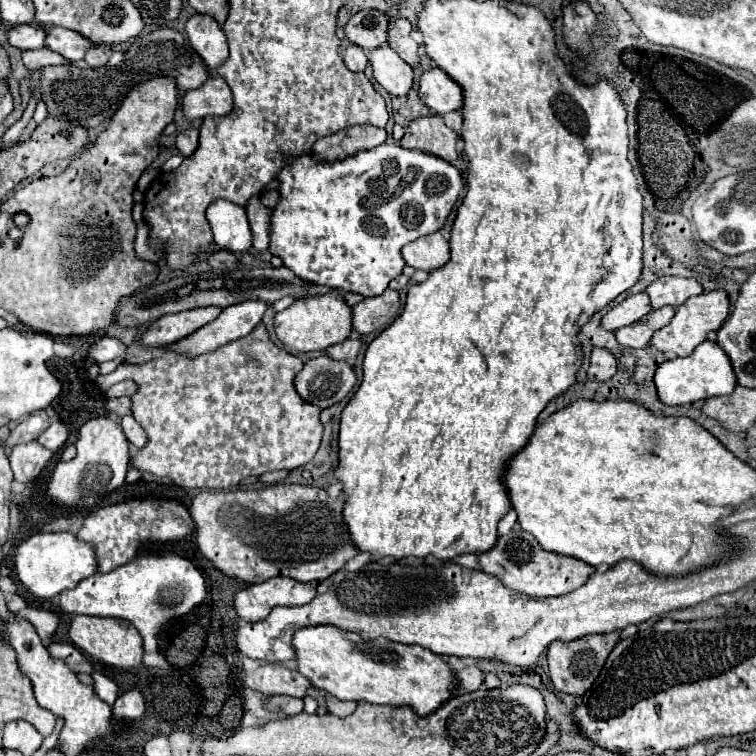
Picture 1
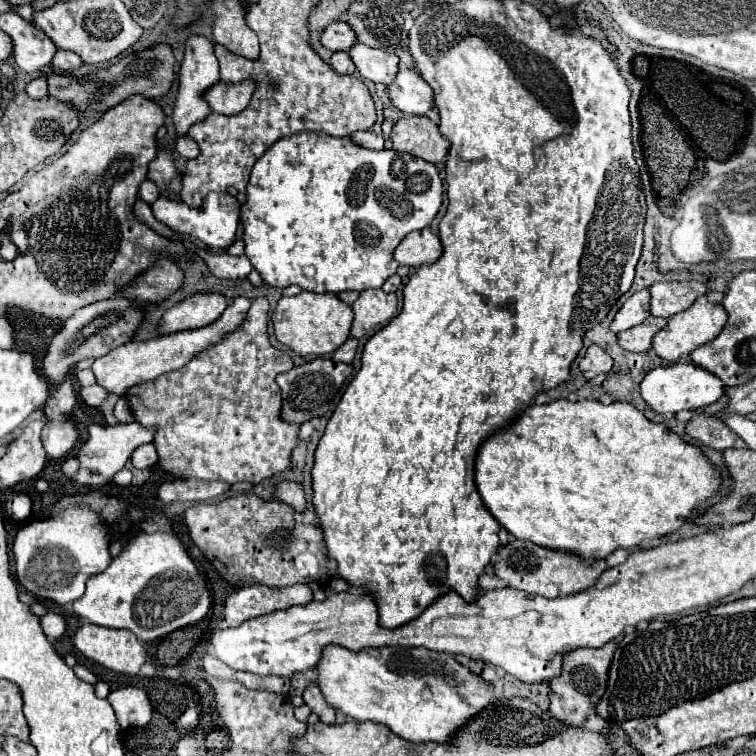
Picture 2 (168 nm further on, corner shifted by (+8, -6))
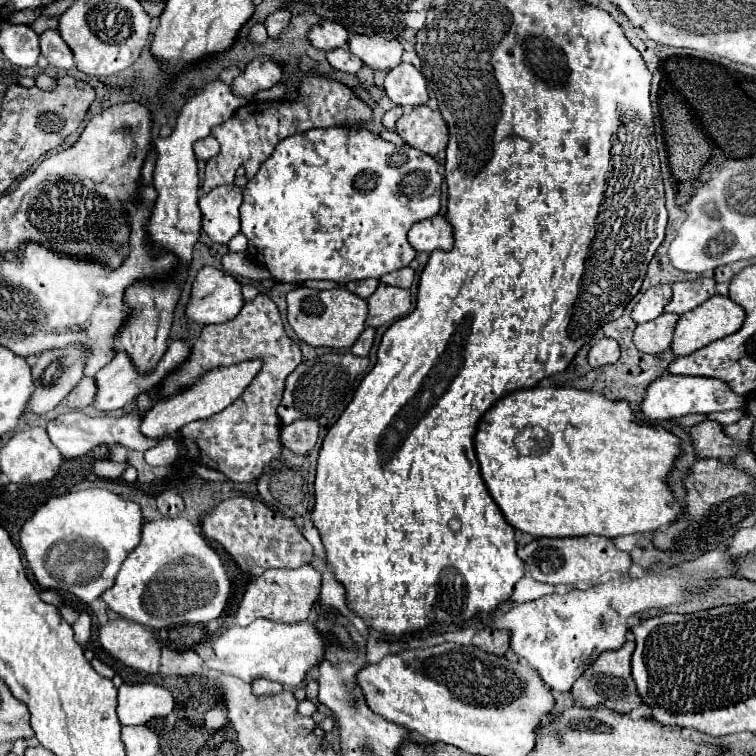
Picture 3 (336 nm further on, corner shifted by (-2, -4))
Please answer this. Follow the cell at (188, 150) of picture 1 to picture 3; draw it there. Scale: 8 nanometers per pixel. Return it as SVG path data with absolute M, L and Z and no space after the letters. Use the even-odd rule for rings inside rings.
M212 136L202 138L202 140L198 140L194 144L194 154L196 154L198 160L210 160L212 156L218 154L218 150L220 150L220 146L218 146L218 142Z

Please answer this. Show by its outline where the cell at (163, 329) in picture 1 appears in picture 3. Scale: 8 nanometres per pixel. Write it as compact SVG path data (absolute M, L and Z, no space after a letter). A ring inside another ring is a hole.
M202 268L192 284L186 318L198 324L218 324L234 318L244 306L240 284L226 272Z

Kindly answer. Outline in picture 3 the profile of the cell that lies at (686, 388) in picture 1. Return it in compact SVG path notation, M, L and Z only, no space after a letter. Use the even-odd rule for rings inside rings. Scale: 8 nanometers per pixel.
M670 372L662 374L648 386L646 398L640 408L652 420L670 420L686 414L712 414L712 412L726 412L726 410L746 412L744 396L732 392L726 382L716 378L704 378L704 376L676 376Z

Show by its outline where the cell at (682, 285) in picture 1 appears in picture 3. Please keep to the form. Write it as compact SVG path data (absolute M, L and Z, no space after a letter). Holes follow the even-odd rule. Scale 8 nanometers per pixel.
M698 278L696 282L674 282L672 284L672 300L666 306L666 312L672 314L684 314L702 302L706 302L710 296L714 296L714 280L712 278Z

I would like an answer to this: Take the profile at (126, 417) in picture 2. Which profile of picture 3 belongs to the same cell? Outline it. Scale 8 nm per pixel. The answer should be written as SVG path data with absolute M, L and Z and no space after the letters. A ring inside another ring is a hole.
M142 392L140 396L136 396L136 408L134 412L130 414L124 414L120 418L112 418L112 416L100 416L100 418L92 418L92 416L86 416L82 412L68 412L68 414L62 414L54 420L48 422L46 430L48 430L48 436L52 440L52 444L56 444L56 448L60 450L60 454L64 458L78 458L78 456L84 456L86 452L90 452L92 448L96 448L98 444L124 444L126 448L132 448L132 450L148 450L152 448L158 440L148 440L142 436L140 432L140 422L142 422L142 416L152 408L152 398L148 392Z

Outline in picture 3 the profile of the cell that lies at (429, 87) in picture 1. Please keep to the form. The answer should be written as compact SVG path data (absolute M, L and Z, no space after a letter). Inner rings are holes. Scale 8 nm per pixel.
M398 64L386 74L384 90L388 98L398 106L422 106L428 102L426 78L412 64Z

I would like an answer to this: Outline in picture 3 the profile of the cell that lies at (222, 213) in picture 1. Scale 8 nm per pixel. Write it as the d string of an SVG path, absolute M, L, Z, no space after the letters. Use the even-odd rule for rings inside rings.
M234 184L218 186L206 196L200 198L202 210L202 230L212 242L228 244L240 232L240 214L242 190Z

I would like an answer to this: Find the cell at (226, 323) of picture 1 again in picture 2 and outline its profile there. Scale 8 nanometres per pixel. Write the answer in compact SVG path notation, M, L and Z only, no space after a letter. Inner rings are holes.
M240 296L240 298L234 298L234 302L226 308L226 312L214 324L210 324L206 328L174 332L174 334L166 334L166 336L160 336L160 338L144 340L144 342L132 340L132 342L126 342L126 344L114 348L110 354L94 360L92 372L96 378L96 384L106 388L108 394L124 396L132 386L136 386L140 382L148 382L148 380L158 378L160 374L166 374L170 370L178 370L184 364L188 364L190 358L194 358L194 354L208 348L208 344L214 344L218 340L222 340L226 332L240 326L240 322L244 320L248 308L250 308L250 300Z

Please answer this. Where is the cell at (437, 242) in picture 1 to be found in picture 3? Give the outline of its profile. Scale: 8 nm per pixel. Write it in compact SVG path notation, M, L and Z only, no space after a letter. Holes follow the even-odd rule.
M442 216L422 220L420 224L412 226L412 230L408 232L408 242L412 244L412 248L418 254L422 254L422 252L430 254L434 250L448 252L454 246L452 226Z

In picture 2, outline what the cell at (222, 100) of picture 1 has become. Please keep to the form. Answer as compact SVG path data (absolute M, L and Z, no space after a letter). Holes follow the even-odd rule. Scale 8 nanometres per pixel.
M218 82L206 92L204 98L214 112L232 116L248 106L252 92L254 92L254 82L238 82L238 84Z

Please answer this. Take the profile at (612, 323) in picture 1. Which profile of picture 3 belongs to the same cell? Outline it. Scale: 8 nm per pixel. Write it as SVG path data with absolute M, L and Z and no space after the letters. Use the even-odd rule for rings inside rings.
M652 286L644 292L644 296L640 298L640 302L634 306L632 310L632 320L636 324L644 324L650 322L654 318L658 318L664 312L664 306L670 302L672 298L672 288L670 286Z

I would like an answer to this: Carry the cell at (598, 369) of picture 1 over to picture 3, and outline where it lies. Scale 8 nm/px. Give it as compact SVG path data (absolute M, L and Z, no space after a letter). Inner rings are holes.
M612 338L598 340L588 354L588 362L590 362L592 368L602 368L602 366L608 366L608 364L616 364L618 358L620 358L620 348L618 348L618 342L612 340Z

